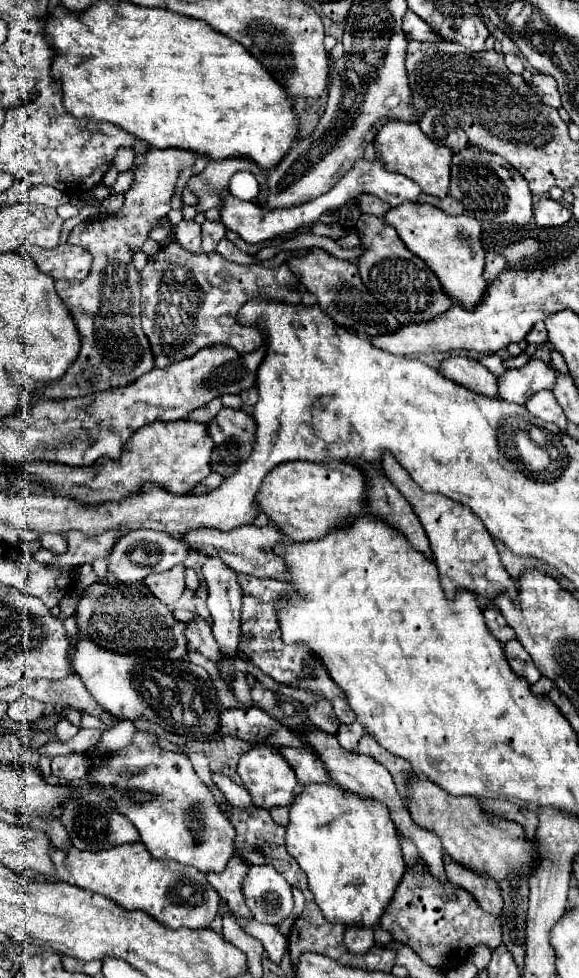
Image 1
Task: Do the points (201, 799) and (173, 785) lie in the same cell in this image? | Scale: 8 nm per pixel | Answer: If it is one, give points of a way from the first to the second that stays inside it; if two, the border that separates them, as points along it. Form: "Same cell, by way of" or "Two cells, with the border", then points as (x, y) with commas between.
Same cell, by way of (189, 786)

